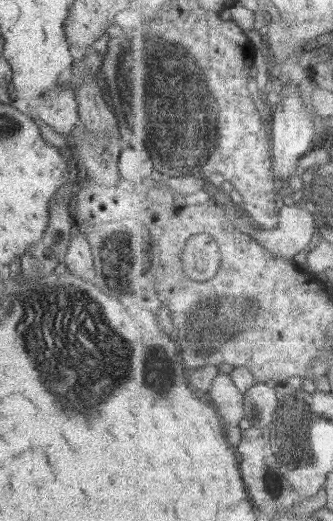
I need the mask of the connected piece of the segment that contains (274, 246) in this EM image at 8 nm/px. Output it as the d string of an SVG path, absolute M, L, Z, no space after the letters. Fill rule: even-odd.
M302 205L284 207L281 215L276 229L265 230L262 243L275 254L293 259L311 246L317 230L316 218L309 208Z

